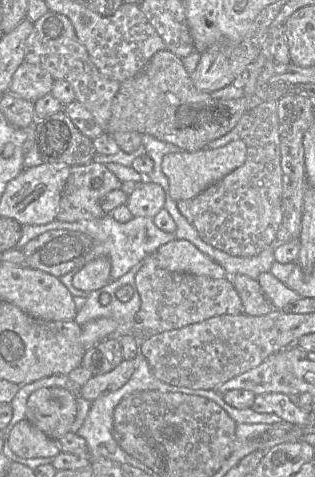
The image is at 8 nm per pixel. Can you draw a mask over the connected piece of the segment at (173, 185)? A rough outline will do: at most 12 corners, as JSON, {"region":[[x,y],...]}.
{"region":[[237,139],[216,149],[166,154],[173,200],[192,200],[242,166]]}

